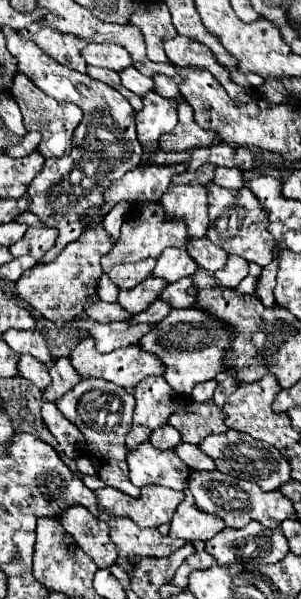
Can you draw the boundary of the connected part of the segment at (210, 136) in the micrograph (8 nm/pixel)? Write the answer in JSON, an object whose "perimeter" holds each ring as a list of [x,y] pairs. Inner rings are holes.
{"perimeter":[[[185,101],[177,105],[177,113],[179,113],[179,123],[175,131],[159,139],[159,147],[163,151],[189,151],[195,147],[211,147],[215,143],[215,133],[205,131],[195,123],[193,111]]]}

